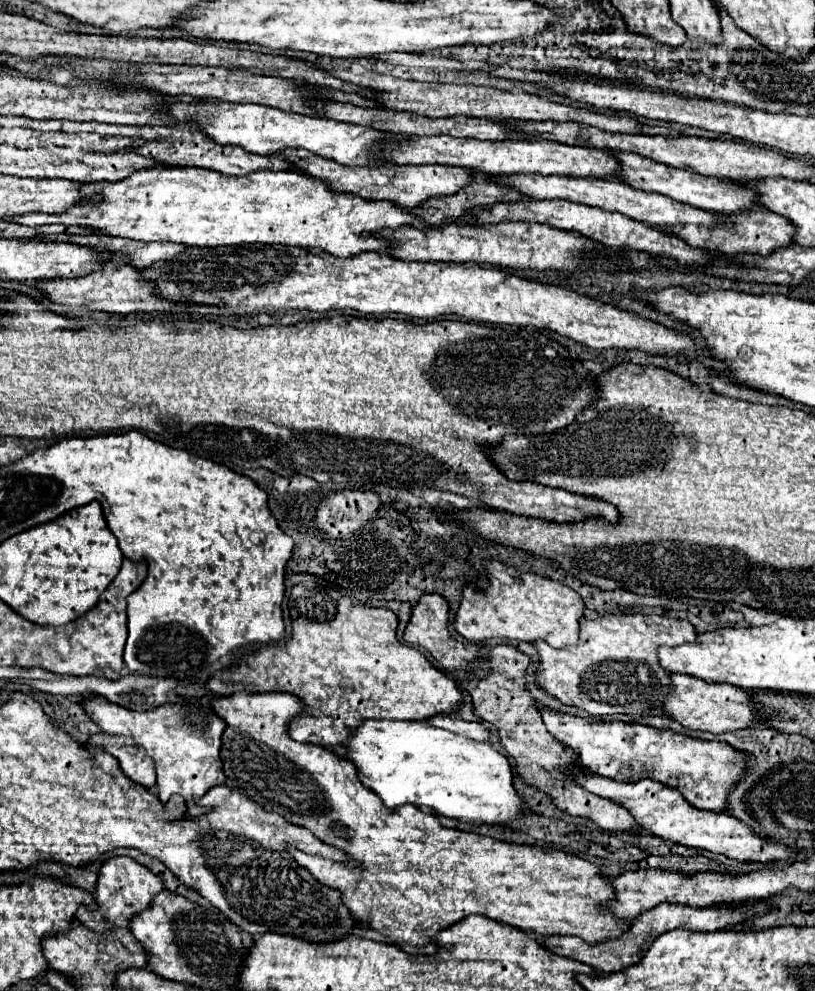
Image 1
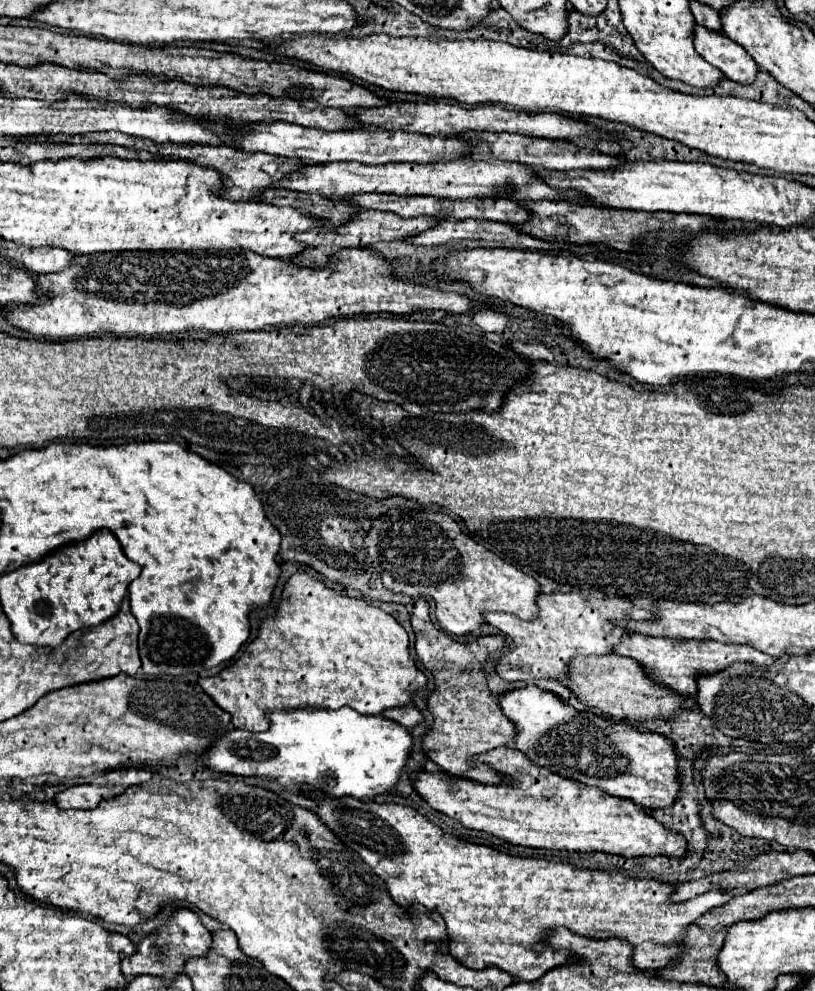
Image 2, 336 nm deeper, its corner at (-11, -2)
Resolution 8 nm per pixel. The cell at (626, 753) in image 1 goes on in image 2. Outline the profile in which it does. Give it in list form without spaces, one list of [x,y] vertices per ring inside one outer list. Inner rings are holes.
[[[534,685],[504,693],[500,697],[500,707],[508,715],[508,719],[516,723],[516,749],[528,755],[536,765],[548,767],[552,773],[558,773],[560,777],[568,777],[584,785],[598,787],[610,795],[634,799],[644,809],[662,809],[674,805],[676,795],[680,793],[680,771],[676,747],[668,737],[660,733],[640,731],[630,723],[612,721],[590,711],[576,711],[558,695]]]

